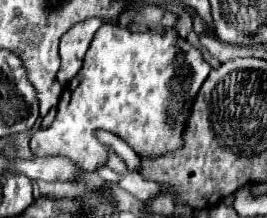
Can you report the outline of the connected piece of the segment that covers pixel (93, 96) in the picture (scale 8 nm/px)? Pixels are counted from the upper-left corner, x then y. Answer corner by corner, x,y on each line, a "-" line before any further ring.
105,23
93,40
91,52
93,62
87,62
85,56
83,68
65,90
67,96
59,100
55,120
47,128
39,126
33,134
29,144
33,156
69,156
85,172
97,172
109,160
107,146
95,138
97,130
119,136
141,160
179,150
195,96
211,72
199,48
181,38
175,28
167,28
163,34
133,33

